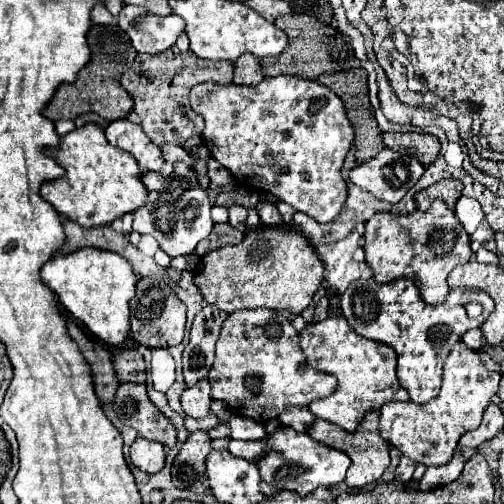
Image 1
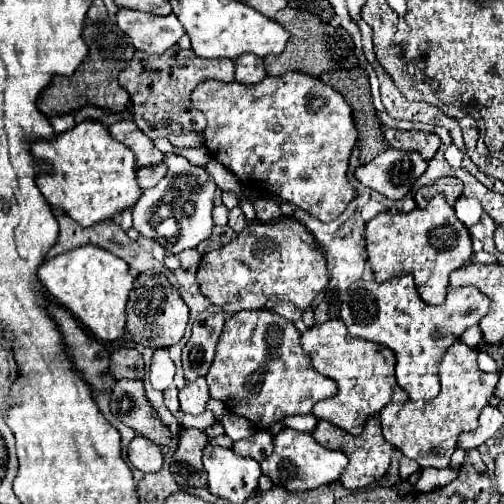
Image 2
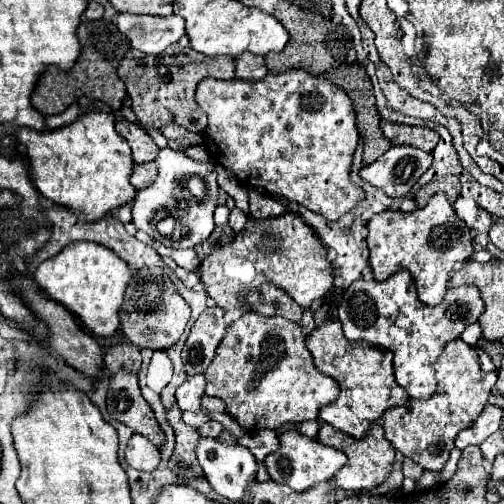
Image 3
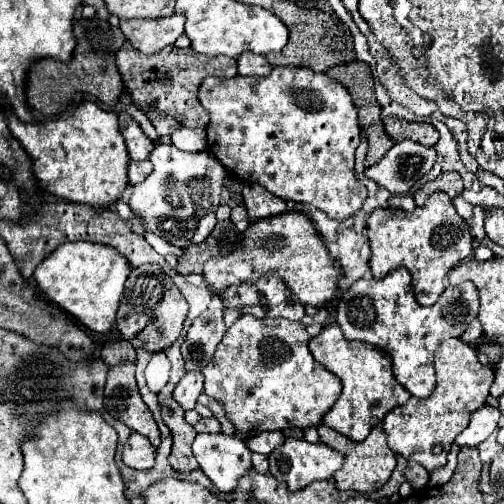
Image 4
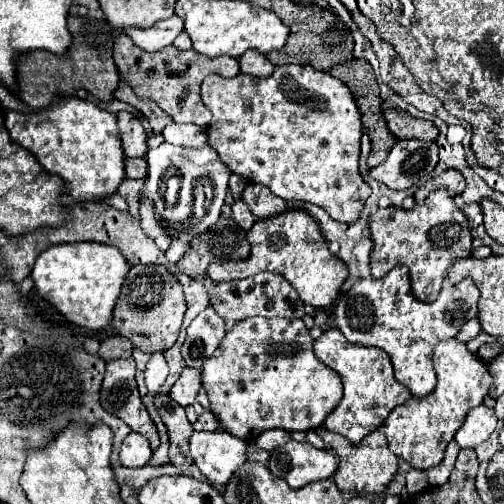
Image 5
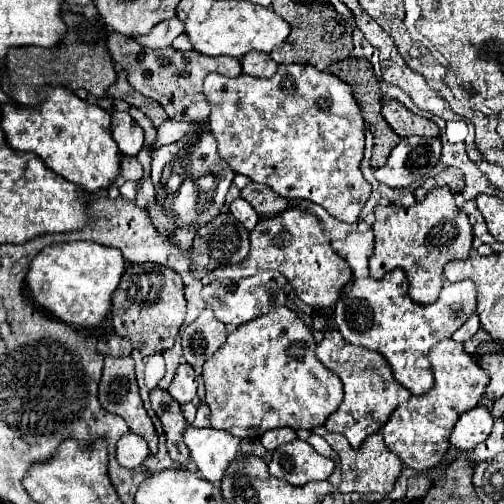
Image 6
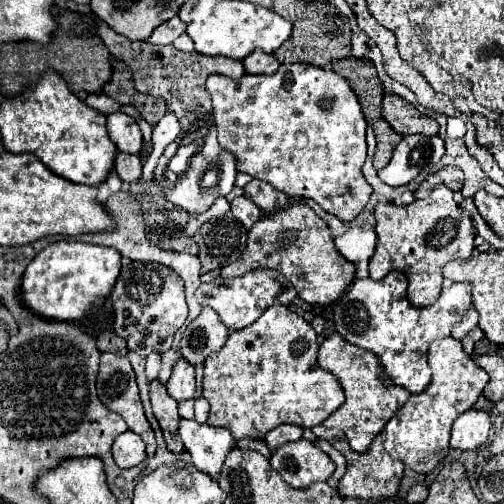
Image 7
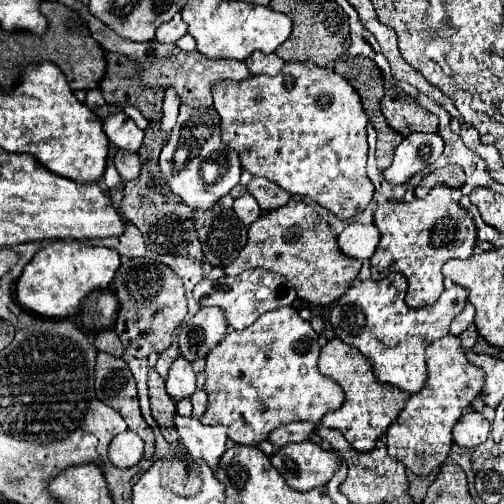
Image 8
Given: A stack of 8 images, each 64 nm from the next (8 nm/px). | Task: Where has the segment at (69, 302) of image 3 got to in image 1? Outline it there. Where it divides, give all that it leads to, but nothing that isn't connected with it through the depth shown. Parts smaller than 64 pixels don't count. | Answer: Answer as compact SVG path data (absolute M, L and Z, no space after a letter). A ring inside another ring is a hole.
M82 248L74 254L56 256L40 270L42 282L56 292L62 306L108 346L120 346L130 332L130 300L136 296L136 274L128 260L116 252Z

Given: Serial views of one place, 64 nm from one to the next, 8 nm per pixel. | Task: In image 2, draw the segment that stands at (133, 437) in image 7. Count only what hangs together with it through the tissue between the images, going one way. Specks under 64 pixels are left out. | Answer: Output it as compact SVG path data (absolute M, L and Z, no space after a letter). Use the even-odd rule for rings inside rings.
M136 436L128 446L128 460L142 472L158 472L162 468L162 448L148 438Z

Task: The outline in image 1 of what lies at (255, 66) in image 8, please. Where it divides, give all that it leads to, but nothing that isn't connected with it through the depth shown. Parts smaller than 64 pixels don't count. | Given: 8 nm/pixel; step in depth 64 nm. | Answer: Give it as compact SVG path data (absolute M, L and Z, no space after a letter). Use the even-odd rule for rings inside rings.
M242 54L234 62L234 84L240 86L258 86L264 80L258 58L252 54Z

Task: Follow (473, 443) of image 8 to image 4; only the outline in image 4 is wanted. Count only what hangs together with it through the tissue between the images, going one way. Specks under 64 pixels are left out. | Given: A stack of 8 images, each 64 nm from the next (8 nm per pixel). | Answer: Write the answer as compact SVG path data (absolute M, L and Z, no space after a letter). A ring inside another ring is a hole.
M482 406L482 408L478 408L470 416L468 428L464 428L456 436L456 444L460 448L482 444L498 428L498 422L500 422L500 410L498 408L494 408L494 406Z

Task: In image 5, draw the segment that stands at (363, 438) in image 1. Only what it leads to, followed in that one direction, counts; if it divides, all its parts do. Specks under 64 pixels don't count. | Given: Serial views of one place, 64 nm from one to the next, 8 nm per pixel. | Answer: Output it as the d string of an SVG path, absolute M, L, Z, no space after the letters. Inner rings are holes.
M318 426L316 432L324 440L324 446L334 450L340 456L340 466L338 466L338 470L334 474L334 482L336 482L336 486L342 492L348 492L348 490L354 490L354 492L360 492L360 494L378 494L378 492L384 492L388 482L398 472L398 456L394 456L388 450L386 436L384 436L382 430L374 430L360 444L352 444L342 434L330 432L324 426Z

